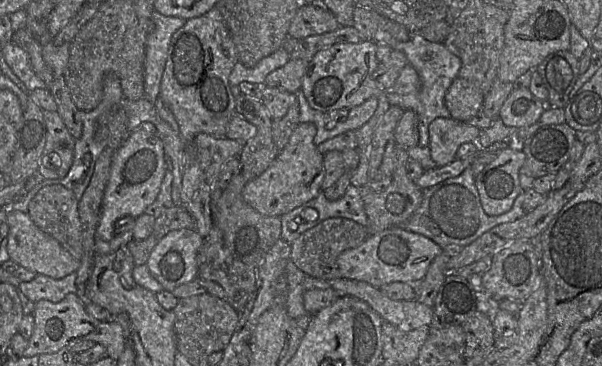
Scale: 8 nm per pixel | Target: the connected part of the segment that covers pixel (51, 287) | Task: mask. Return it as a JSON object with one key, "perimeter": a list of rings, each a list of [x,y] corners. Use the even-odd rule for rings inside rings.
{"perimeter":[[[77,271],[61,279],[37,274],[31,281],[23,281],[18,289],[30,301],[37,303],[40,300],[49,300],[51,302],[60,302],[69,293],[77,293]]]}

